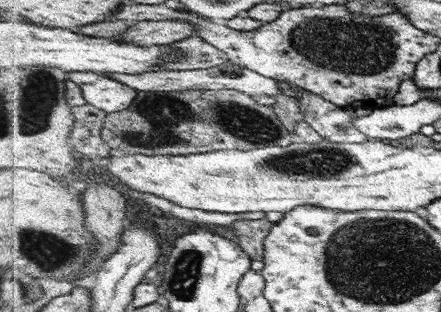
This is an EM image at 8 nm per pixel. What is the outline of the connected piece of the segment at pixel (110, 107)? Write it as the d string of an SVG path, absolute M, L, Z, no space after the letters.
M75 72L73 81L81 85L89 104L108 113L124 112L132 107L140 95L138 89L94 72Z

